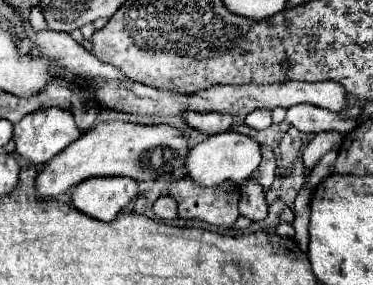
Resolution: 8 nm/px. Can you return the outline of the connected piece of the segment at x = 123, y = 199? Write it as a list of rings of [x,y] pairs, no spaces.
[[[90,177],[72,189],[72,205],[100,221],[112,221],[138,195],[138,181],[130,177]]]

